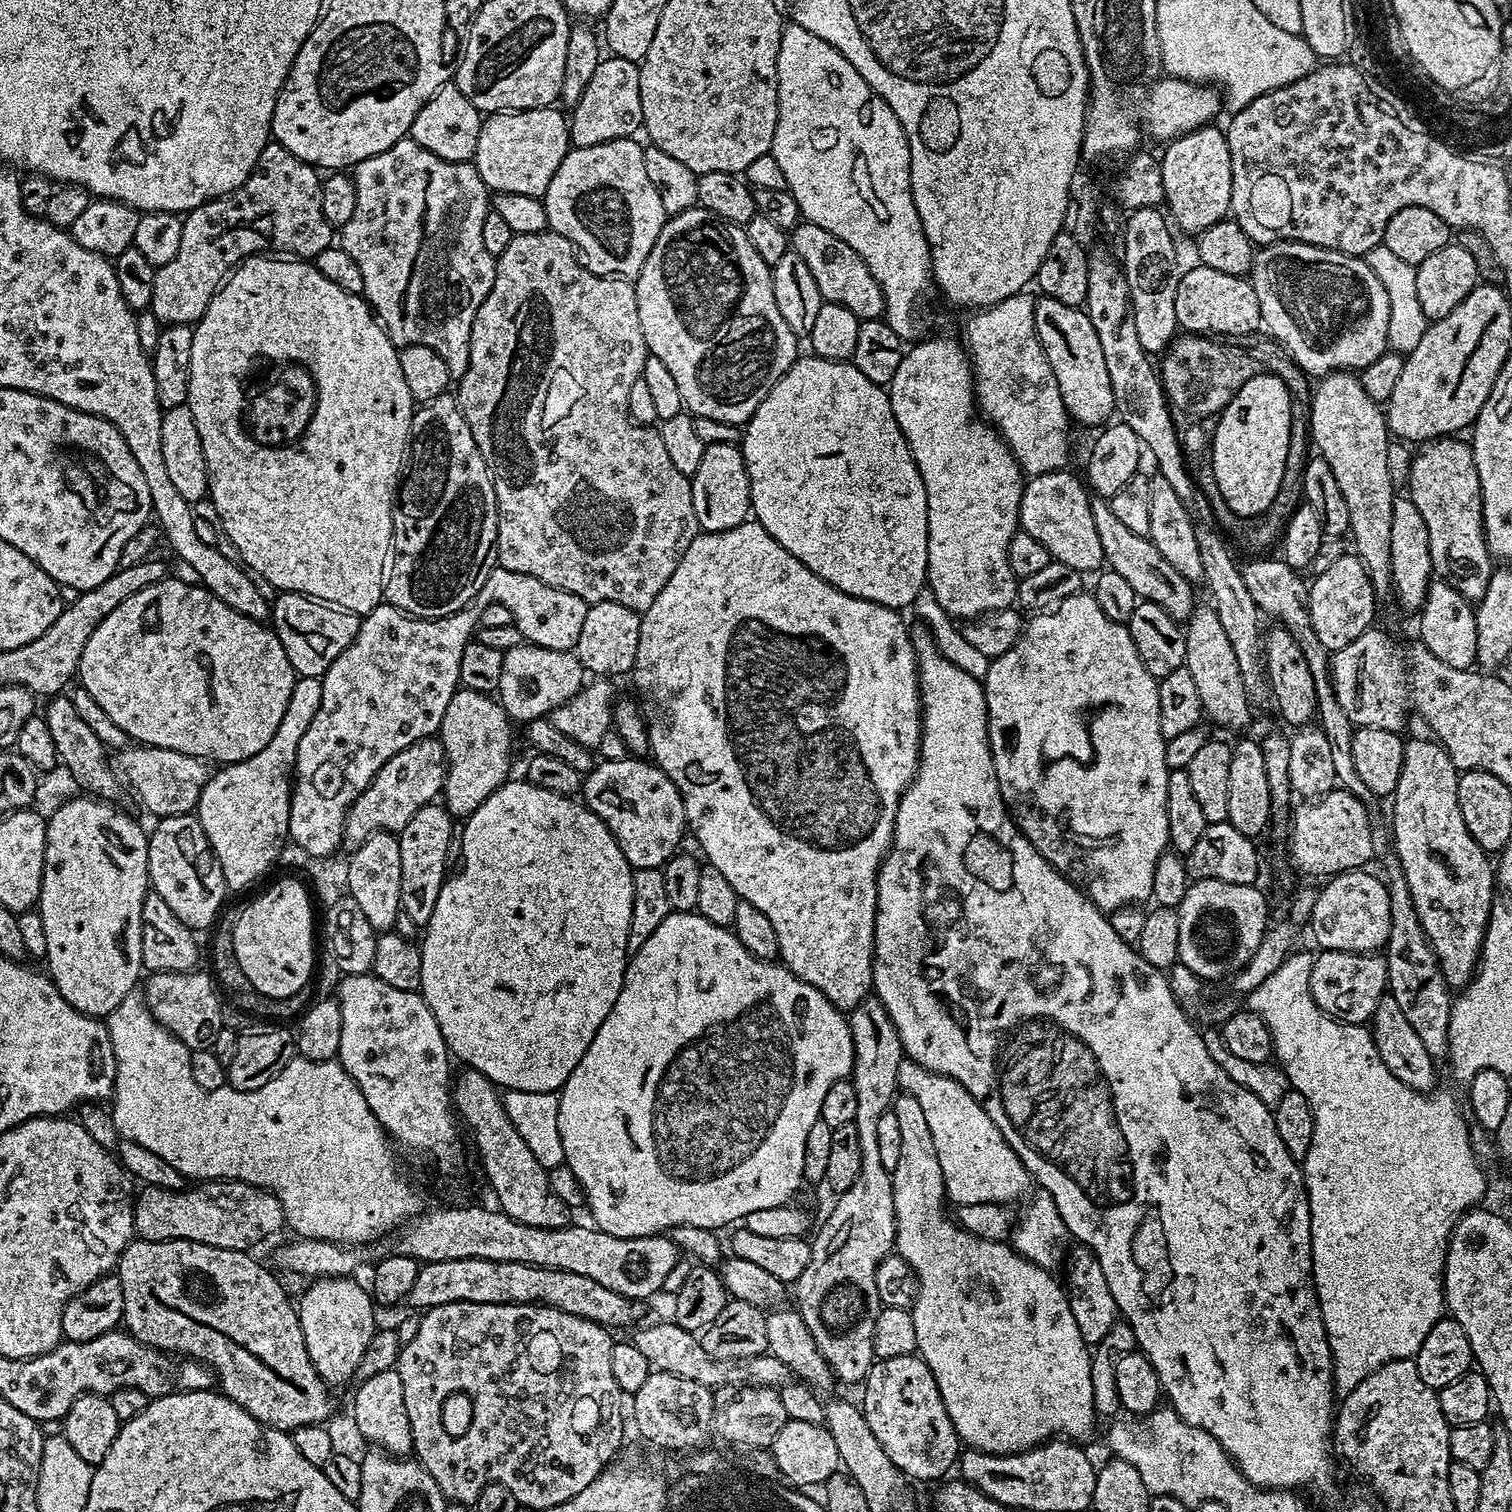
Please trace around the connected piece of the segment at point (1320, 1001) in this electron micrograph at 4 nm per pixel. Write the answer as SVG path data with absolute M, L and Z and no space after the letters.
M1338 950L1315 953L1310 970L1310 994L1318 1010L1342 1024L1367 1025L1374 1010L1378 1010L1378 1002L1386 995L1387 987L1387 962L1383 955Z

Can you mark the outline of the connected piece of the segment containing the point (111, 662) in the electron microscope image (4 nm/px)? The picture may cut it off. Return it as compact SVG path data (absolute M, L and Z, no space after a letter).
M175 578L159 580L146 590L138 590L138 594L130 594L90 634L90 642L86 642L86 650L82 650L80 659L80 670L78 673L79 687L86 689L90 698L106 710L106 715L110 717L110 722L118 726L125 732L129 741L140 746L150 748L165 748L166 750L178 750L182 754L199 756L205 762L217 760L217 765L240 763L250 759L252 755L258 754L260 750L267 746L267 743L274 738L278 724L282 720L282 714L289 705L291 691L294 690L298 677L294 669L290 666L290 658L286 658L286 650L282 642L277 638L275 631L267 623L252 620L246 614L226 606L213 592L200 584L187 584Z

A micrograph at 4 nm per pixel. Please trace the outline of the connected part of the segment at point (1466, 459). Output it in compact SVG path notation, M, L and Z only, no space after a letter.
M1464 438L1430 440L1417 447L1420 449L1417 450L1416 457L1412 460L1412 469L1408 472L1407 495L1414 502L1414 506L1418 506L1418 514L1422 514L1422 522L1426 522L1426 530L1430 534L1433 573L1450 586L1454 586L1454 590L1458 590L1462 598L1478 602L1486 594L1486 586L1490 586L1494 557L1490 554L1484 537L1484 511L1478 482L1478 466L1474 466L1471 443L1467 439L1460 439Z

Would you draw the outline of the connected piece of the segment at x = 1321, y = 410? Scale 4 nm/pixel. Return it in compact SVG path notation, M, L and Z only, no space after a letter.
M1351 371L1330 372L1319 381L1316 393L1310 401L1310 440L1315 451L1334 470L1334 478L1338 481L1338 490L1342 490L1342 498L1346 498L1346 510L1350 510L1350 537L1356 543L1355 555L1366 566L1372 584L1377 593L1387 593L1392 586L1390 570L1390 522L1392 521L1392 468L1388 465L1388 421L1381 405L1376 404L1362 390L1359 375Z

